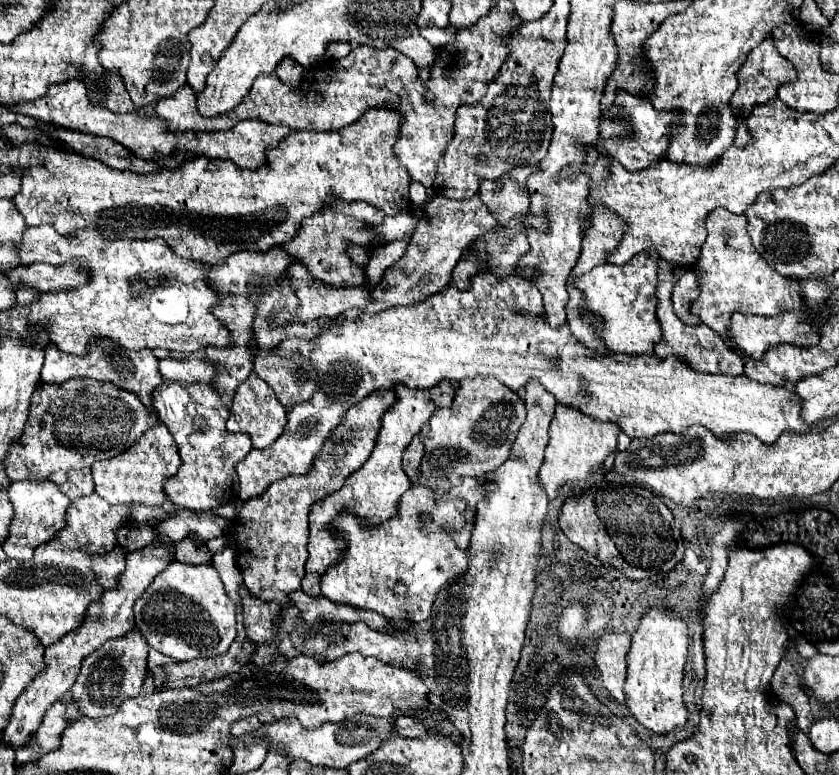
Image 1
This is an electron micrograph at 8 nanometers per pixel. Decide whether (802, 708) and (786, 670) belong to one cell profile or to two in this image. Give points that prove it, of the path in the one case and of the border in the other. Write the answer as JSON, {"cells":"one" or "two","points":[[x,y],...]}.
{"cells":"one","points":[[777,689]]}

